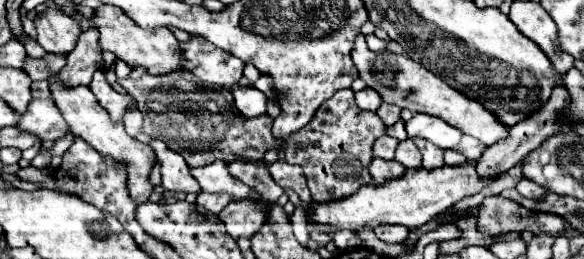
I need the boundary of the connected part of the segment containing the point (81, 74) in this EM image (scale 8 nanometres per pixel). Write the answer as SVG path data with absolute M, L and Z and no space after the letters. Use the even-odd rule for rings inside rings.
M88 29L78 37L76 49L66 57L66 65L58 73L58 81L64 87L90 85L92 73L104 69L102 49L98 45L98 29Z

